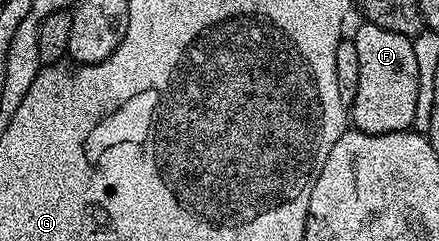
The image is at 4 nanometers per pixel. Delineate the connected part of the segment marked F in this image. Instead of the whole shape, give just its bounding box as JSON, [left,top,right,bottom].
[349,22,418,134]

